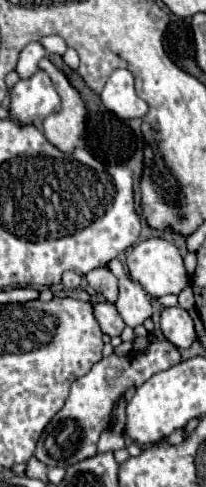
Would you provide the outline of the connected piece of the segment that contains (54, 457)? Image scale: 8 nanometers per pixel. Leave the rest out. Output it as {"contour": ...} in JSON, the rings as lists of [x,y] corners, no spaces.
{"contour":[[[153,341],[147,353],[131,353],[129,357],[109,355],[103,357],[87,375],[79,377],[71,385],[71,393],[63,405],[63,409],[47,423],[41,433],[35,449],[35,457],[47,467],[69,467],[97,453],[97,441],[101,431],[109,429],[111,411],[119,397],[123,397],[125,389],[131,385],[139,387],[155,373],[161,373],[175,363],[181,361],[177,347],[169,341]]]}

